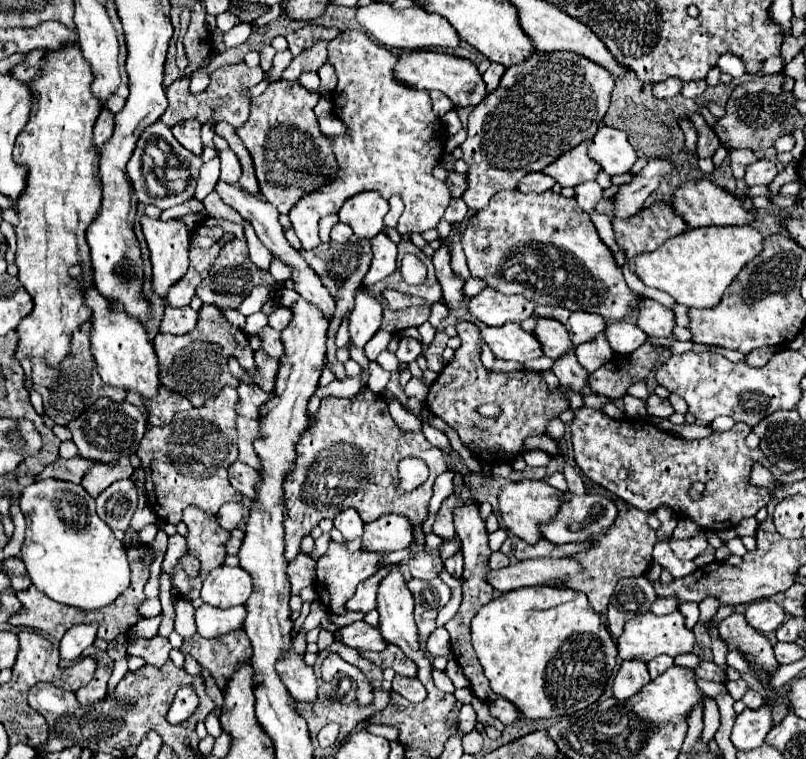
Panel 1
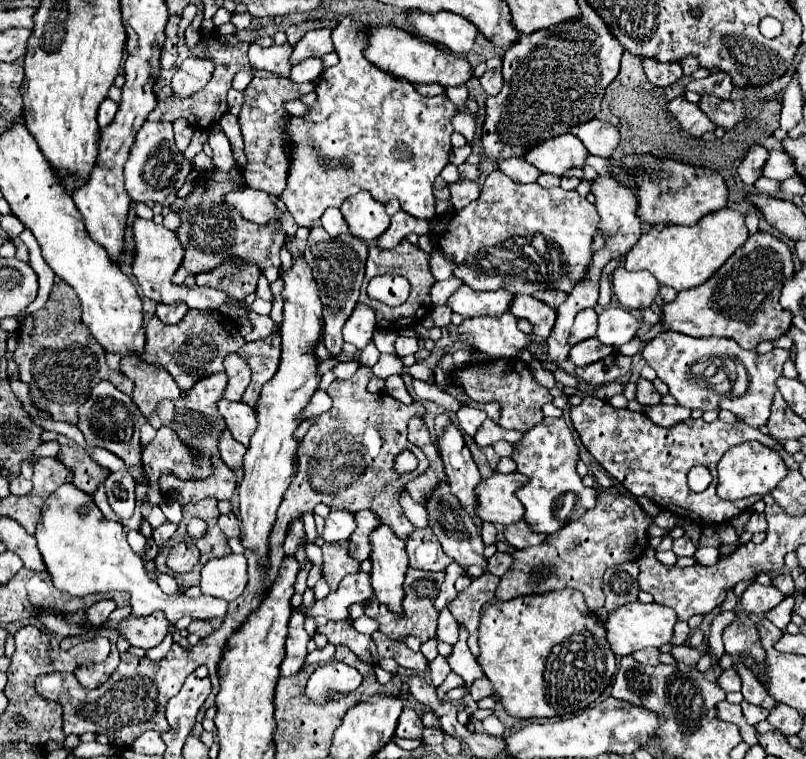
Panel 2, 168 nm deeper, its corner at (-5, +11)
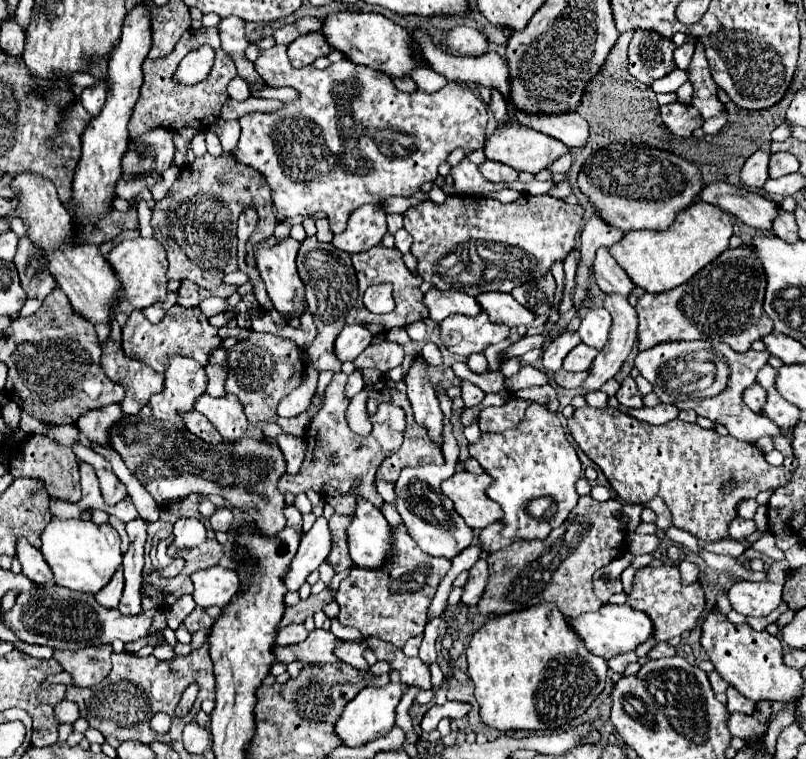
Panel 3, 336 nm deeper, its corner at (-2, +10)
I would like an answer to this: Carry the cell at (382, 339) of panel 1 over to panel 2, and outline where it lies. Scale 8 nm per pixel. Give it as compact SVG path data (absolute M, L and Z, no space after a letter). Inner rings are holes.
M369 342L367 344L367 348L361 352L361 358L359 358L359 366L367 366L367 368L371 368L371 366L375 366L375 362L379 360L379 350L375 348L375 344L373 342Z

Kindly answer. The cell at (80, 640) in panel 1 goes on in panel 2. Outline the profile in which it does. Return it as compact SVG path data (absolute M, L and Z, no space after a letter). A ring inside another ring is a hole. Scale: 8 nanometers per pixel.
M99 600L99 602L95 602L95 604L87 610L87 622L99 626L99 624L103 624L103 622L109 618L109 614L111 614L115 608L117 608L115 600Z

